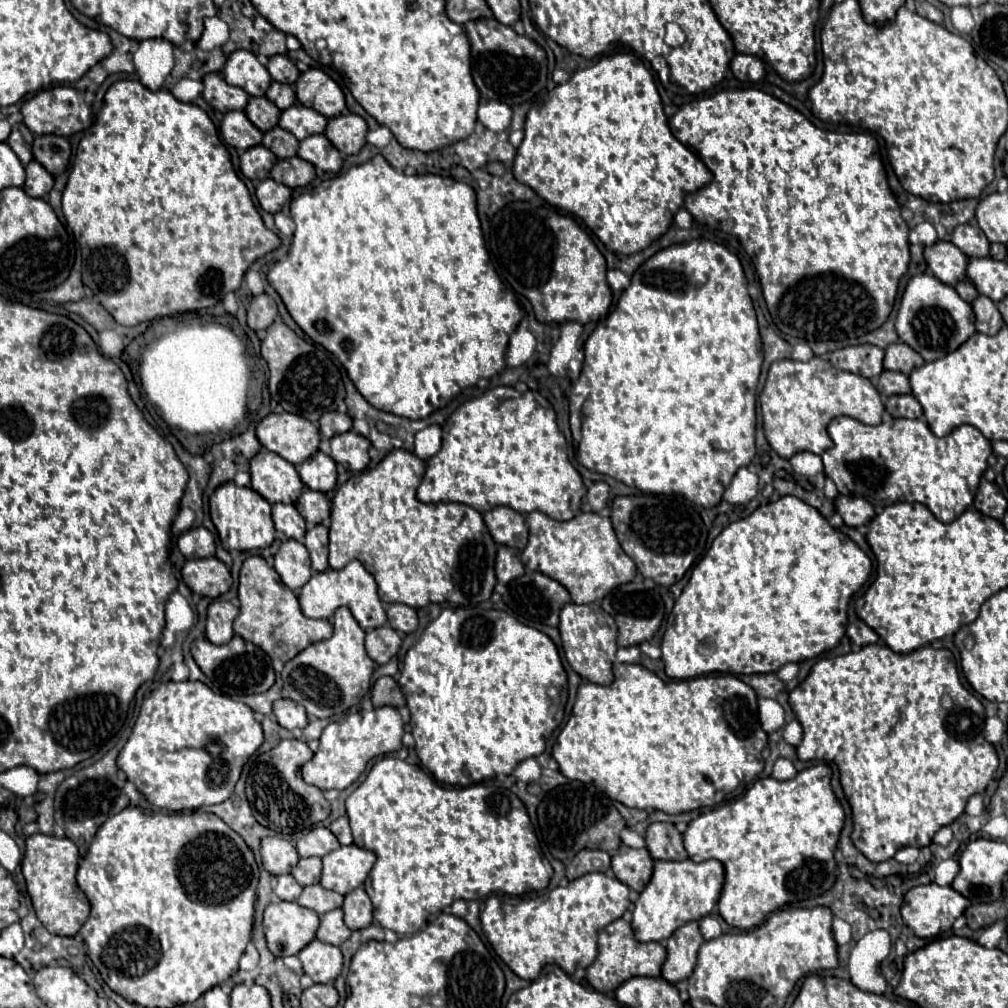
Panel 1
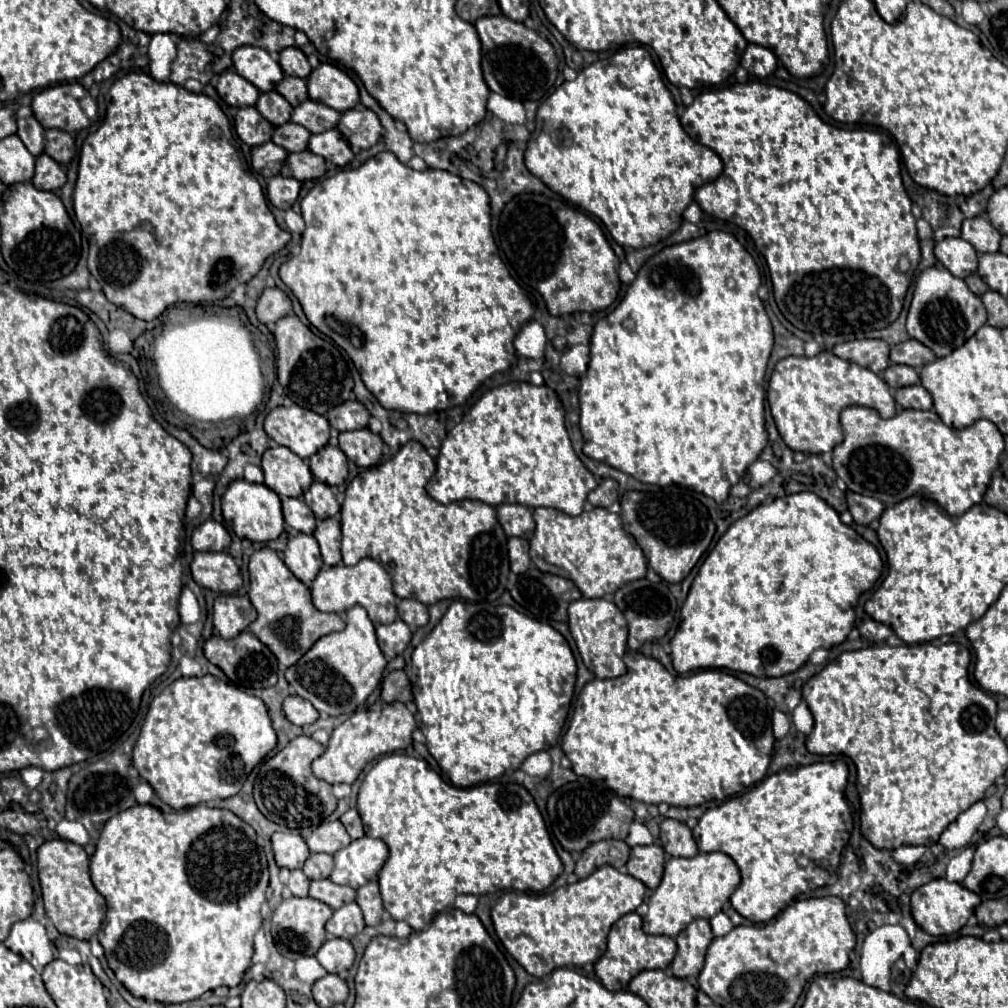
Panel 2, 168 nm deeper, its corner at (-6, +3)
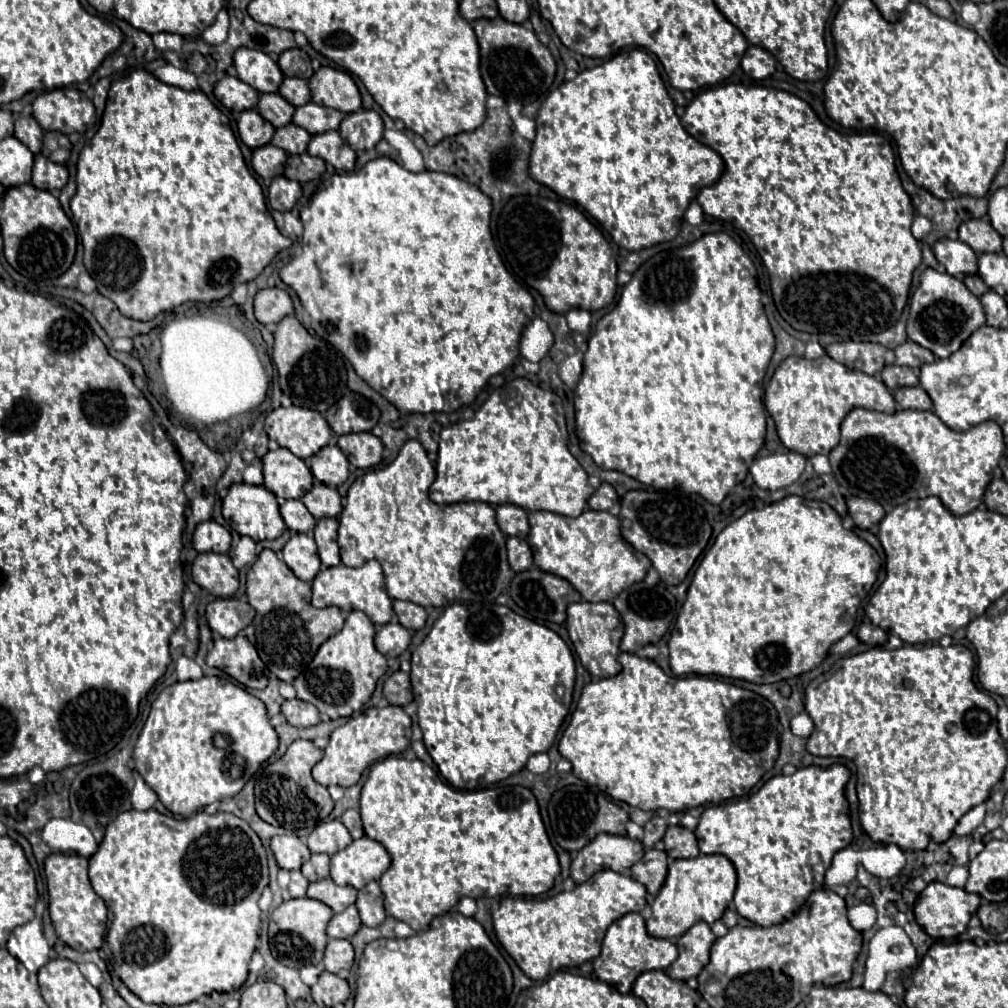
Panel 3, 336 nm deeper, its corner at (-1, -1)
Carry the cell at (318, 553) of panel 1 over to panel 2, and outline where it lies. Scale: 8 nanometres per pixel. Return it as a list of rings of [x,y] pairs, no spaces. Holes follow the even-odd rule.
[[[329,517],[317,523],[313,537],[319,541],[321,557],[325,565],[339,565],[341,563],[341,523],[339,517]]]

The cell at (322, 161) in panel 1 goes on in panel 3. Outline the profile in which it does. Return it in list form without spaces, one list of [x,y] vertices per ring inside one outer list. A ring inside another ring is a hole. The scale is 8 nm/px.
[[[326,131],[326,133],[314,135],[308,145],[308,155],[324,159],[338,171],[352,171],[356,161],[354,151],[342,141],[338,131]]]

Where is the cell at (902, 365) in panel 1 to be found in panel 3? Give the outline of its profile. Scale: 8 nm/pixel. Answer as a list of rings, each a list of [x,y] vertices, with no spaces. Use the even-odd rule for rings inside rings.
[[[906,341],[898,345],[894,353],[896,353],[896,359],[894,359],[896,365],[906,365],[906,367],[912,367],[914,371],[918,371],[924,363],[932,363],[936,359],[928,349],[916,345],[914,341]]]

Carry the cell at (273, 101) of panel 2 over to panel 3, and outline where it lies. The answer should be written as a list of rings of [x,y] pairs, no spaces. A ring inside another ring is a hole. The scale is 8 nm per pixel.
[[[264,93],[264,95],[260,95],[256,111],[266,121],[270,121],[274,127],[288,125],[292,121],[292,115],[294,115],[294,107],[278,93]]]

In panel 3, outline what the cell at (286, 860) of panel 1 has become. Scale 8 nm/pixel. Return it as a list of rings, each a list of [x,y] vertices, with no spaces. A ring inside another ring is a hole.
[[[296,835],[272,837],[270,849],[282,869],[300,869],[304,861],[312,855],[310,849]]]

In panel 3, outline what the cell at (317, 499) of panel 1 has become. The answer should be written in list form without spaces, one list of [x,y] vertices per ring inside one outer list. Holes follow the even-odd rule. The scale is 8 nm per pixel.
[[[314,483],[314,487],[302,497],[302,503],[306,505],[306,509],[316,517],[338,517],[342,511],[342,503],[340,503],[340,495],[334,487],[328,487],[324,483]]]

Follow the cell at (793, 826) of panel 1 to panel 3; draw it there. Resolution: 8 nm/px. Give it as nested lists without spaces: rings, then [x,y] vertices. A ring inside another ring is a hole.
[[[836,763],[826,769],[802,767],[792,775],[776,775],[768,779],[756,793],[746,799],[726,801],[704,809],[694,831],[700,853],[720,853],[728,857],[738,873],[738,887],[734,893],[734,907],[738,915],[760,927],[772,927],[788,919],[806,897],[824,887],[824,873],[832,863],[834,853],[848,847],[852,841],[850,807],[844,795],[850,771]]]

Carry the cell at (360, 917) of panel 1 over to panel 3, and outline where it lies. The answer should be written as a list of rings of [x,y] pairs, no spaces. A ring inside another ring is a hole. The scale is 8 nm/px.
[[[370,881],[368,885],[364,885],[364,889],[358,891],[356,907],[360,911],[362,923],[368,927],[376,927],[386,919],[382,891],[380,891],[380,885],[376,881]]]

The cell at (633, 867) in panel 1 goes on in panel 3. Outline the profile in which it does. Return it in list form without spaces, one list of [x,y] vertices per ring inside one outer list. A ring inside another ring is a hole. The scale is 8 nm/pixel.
[[[646,849],[644,857],[630,869],[632,879],[640,881],[650,895],[656,895],[660,891],[666,879],[666,871],[668,871],[668,855],[666,851],[656,849]]]

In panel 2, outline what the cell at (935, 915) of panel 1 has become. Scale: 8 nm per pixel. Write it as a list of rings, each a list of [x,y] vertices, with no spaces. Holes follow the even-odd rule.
[[[933,879],[929,883],[925,883],[923,887],[919,887],[913,895],[911,895],[911,913],[915,923],[929,935],[951,935],[957,933],[967,919],[973,915],[975,907],[981,903],[979,895],[965,889],[959,883],[951,883],[947,879]]]

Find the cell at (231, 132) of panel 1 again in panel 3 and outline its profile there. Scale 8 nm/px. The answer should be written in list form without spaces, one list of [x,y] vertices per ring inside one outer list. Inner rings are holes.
[[[248,109],[238,119],[238,135],[246,147],[256,149],[256,147],[264,147],[270,143],[272,135],[274,135],[274,127],[266,119],[262,119],[256,113],[256,109]]]

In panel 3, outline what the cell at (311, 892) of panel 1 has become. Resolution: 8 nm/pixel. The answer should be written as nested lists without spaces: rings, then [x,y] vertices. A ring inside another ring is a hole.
[[[320,879],[310,883],[308,887],[308,897],[322,901],[324,905],[328,905],[334,913],[344,911],[348,905],[352,905],[356,901],[356,889],[354,887],[340,887],[336,885],[332,879]]]

